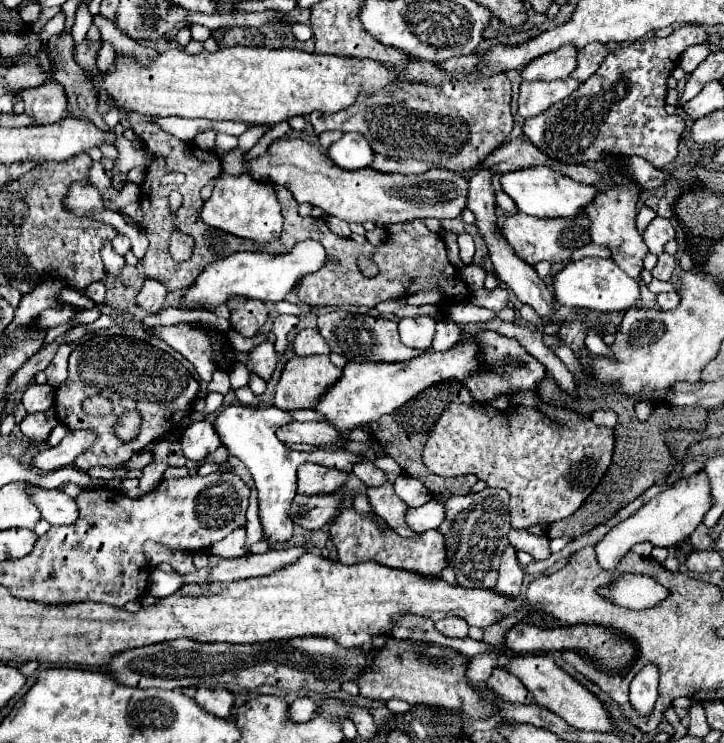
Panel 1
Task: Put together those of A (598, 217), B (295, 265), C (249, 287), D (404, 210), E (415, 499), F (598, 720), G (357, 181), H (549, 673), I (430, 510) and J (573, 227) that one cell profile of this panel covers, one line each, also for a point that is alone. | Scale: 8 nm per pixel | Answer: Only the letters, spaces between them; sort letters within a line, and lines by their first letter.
A
B C
D G
E
F H
I
J

